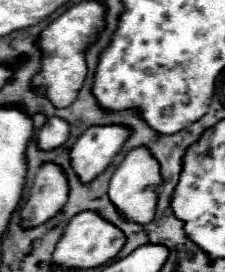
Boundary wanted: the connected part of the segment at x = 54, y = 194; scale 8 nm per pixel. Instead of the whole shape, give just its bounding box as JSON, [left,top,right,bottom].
[21,164,67,230]

